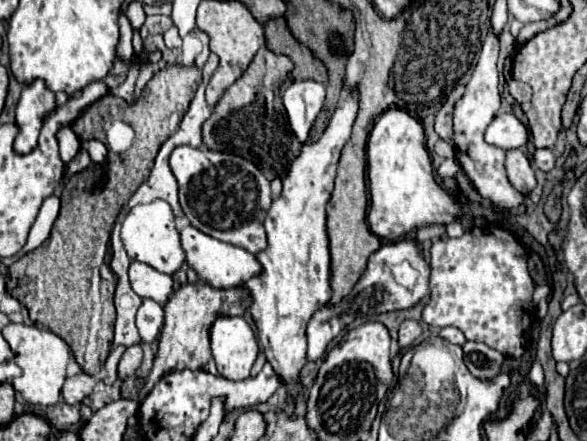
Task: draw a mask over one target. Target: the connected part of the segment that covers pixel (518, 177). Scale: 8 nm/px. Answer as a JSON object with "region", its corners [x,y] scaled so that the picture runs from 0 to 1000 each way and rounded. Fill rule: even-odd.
{"region":[[[867,340],[860,363],[860,385],[867,399],[867,413],[884,431],[891,444],[905,440],[911,426],[911,390],[901,372],[901,358],[888,340]]]}

